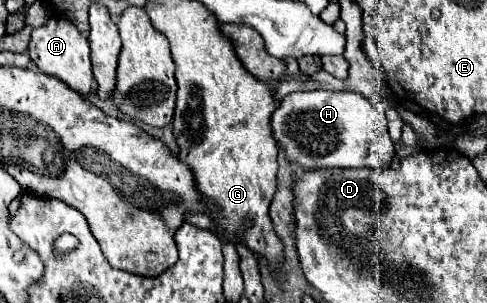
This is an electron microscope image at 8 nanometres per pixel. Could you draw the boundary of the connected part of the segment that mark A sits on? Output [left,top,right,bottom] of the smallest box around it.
[28,17,92,97]

